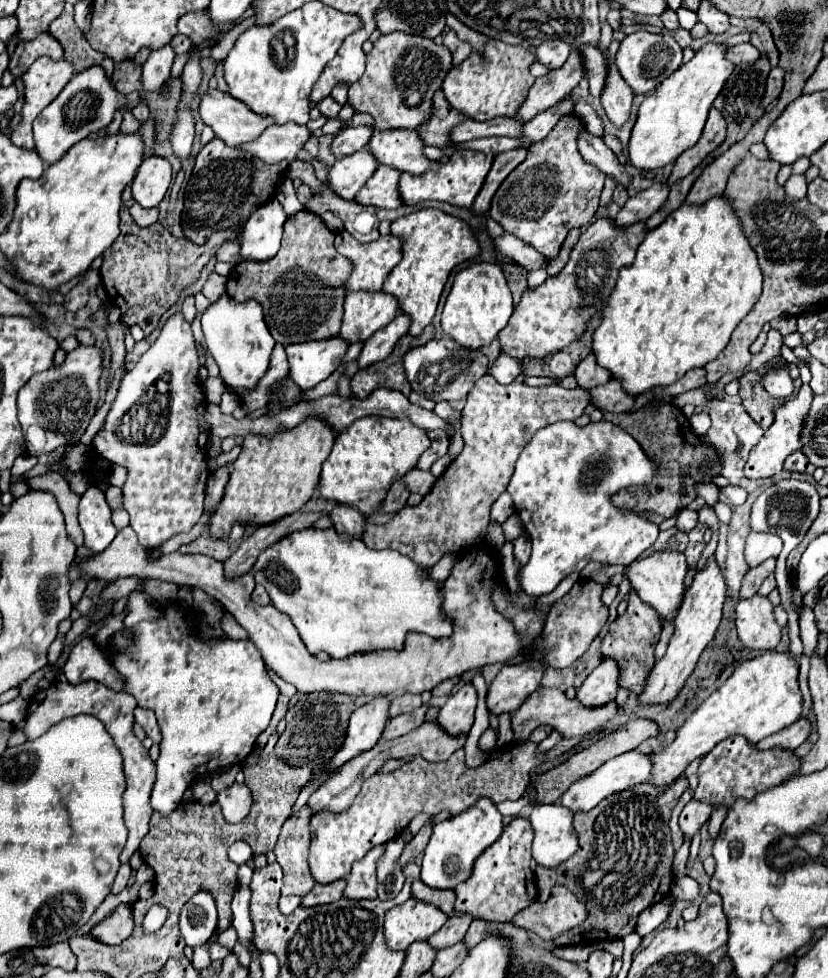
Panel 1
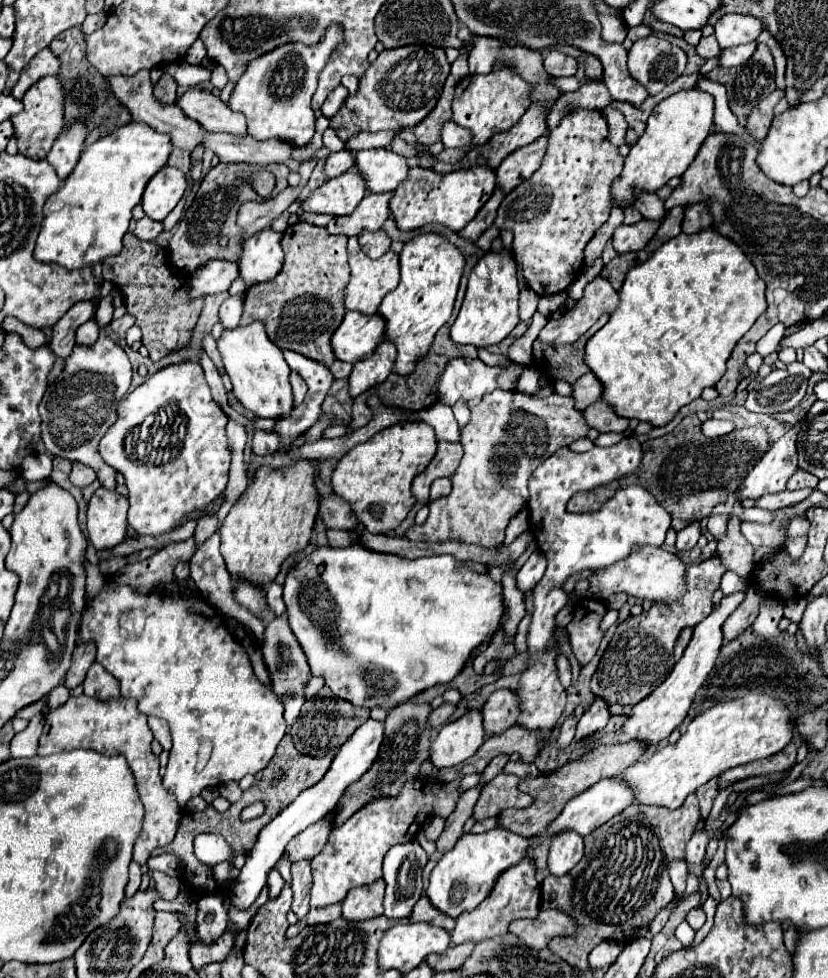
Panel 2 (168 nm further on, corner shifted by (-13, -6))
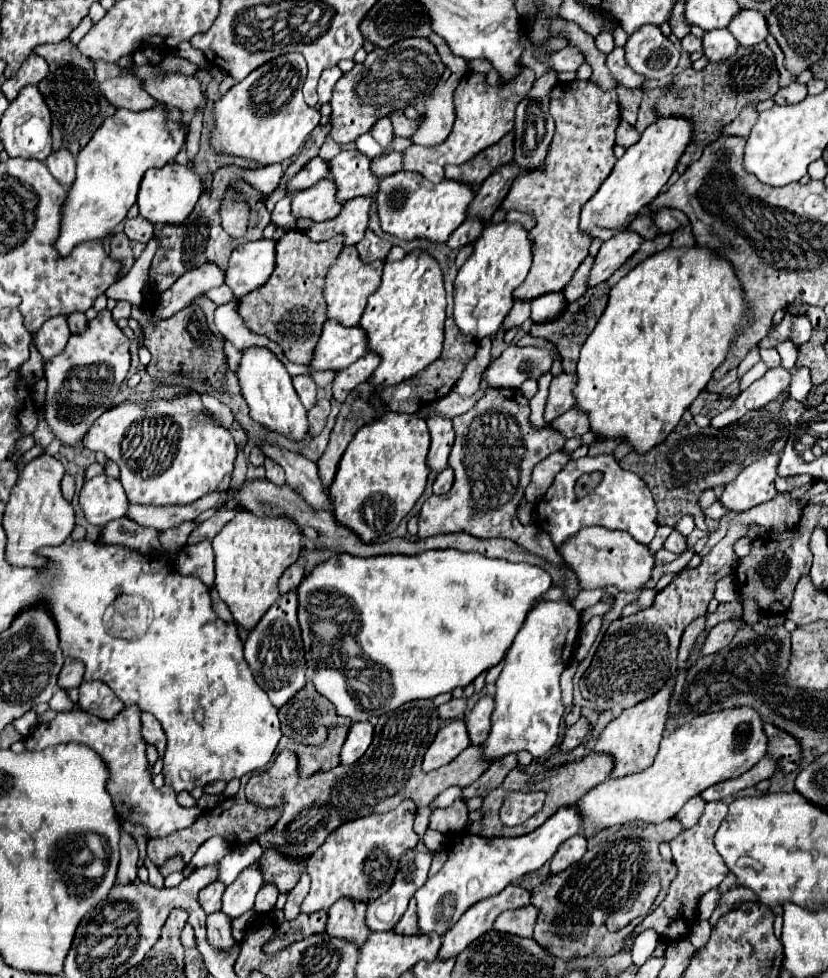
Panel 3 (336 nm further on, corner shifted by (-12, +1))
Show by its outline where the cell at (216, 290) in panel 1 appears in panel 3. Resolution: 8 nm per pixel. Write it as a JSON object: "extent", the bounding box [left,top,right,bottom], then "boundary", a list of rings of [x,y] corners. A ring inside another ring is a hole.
{"extent":[224,340,241,372],"boundary":[[[227,340],[224,341],[224,351],[227,356],[230,369],[233,372],[236,372],[241,358],[240,351]]]}

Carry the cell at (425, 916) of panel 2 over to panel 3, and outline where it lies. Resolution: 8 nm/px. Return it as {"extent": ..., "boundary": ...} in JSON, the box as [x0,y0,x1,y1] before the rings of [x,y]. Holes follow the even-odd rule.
{"extent":[394,898,418,934],"boundary":[[[412,898],[408,904],[408,910],[400,918],[400,922],[394,928],[398,934],[418,934],[418,916],[416,916],[416,900]]]}

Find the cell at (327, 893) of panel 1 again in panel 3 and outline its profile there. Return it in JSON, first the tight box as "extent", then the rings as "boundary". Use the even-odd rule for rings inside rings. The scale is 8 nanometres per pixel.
{"extent":[278,912,328,940],"boundary":[[[302,912],[302,914],[298,914],[296,920],[284,920],[282,924],[278,924],[278,934],[302,940],[310,934],[322,932],[326,928],[326,922],[328,922],[326,912],[312,912],[312,916],[304,916],[304,912]]]}

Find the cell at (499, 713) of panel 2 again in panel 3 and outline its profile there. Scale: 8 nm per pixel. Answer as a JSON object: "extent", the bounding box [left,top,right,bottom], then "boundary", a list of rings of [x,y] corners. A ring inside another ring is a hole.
{"extent":[466,694,494,744],"boundary":[[[486,694],[476,702],[474,710],[466,716],[466,726],[468,726],[472,744],[484,744],[484,740],[488,738],[488,732],[492,726],[492,722],[490,722],[492,712],[494,712],[494,698]]]}

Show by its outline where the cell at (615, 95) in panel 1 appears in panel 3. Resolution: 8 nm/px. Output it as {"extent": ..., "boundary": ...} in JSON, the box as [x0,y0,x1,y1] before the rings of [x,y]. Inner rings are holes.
{"extent":[606,48,644,88],"boundary":[[[614,48],[606,58],[606,66],[618,84],[622,84],[626,88],[642,88],[644,86],[644,76],[636,74],[632,68],[628,68],[628,64],[624,60],[624,48]]]}

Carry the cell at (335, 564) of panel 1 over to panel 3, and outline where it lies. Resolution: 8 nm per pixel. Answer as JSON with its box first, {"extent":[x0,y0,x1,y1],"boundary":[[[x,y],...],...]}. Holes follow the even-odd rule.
{"extent":[296,550,552,722],"boundary":[[[428,550],[420,552],[414,556],[370,556],[370,558],[360,558],[352,554],[336,554],[320,564],[314,566],[314,570],[304,576],[304,582],[296,588],[298,594],[298,622],[302,630],[302,640],[304,640],[304,650],[306,650],[306,678],[312,680],[316,690],[332,700],[336,706],[336,712],[340,716],[348,716],[354,722],[364,722],[370,720],[372,716],[382,716],[384,712],[396,710],[404,702],[418,700],[418,698],[434,698],[436,694],[450,692],[456,686],[468,686],[480,672],[496,666],[510,644],[514,642],[516,632],[522,628],[526,614],[532,608],[532,602],[540,598],[552,584],[552,578],[544,568],[536,568],[534,564],[512,564],[506,560],[494,560],[486,558],[476,552],[460,552],[460,550]]]}

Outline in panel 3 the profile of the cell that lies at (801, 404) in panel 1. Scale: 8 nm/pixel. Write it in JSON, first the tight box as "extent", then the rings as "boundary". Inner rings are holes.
{"extent":[720,454,780,512],"boundary":[[[768,454],[768,456],[760,458],[758,462],[746,466],[736,476],[736,480],[732,480],[724,488],[720,502],[732,512],[742,512],[756,504],[772,500],[778,494],[776,486],[774,486],[774,480],[778,476],[778,472],[776,472],[778,460],[780,460],[780,454],[776,454],[776,456]]]}

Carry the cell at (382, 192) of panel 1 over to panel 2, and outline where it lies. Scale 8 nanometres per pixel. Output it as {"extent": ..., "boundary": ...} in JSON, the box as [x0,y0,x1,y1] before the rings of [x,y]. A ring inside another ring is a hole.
{"extent":[327,195,389,235],"boundary":[[[365,195],[351,215],[335,217],[329,221],[327,231],[331,235],[361,235],[361,231],[379,231],[389,217],[389,195]]]}

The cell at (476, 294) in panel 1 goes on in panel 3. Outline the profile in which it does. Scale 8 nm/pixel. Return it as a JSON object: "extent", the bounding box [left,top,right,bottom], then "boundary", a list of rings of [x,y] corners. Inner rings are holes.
{"extent":[454,224,532,340],"boundary":[[[486,224],[480,238],[474,242],[472,256],[458,270],[454,282],[454,320],[464,336],[476,340],[492,336],[502,328],[514,296],[512,292],[524,282],[532,264],[530,234],[520,224]]]}

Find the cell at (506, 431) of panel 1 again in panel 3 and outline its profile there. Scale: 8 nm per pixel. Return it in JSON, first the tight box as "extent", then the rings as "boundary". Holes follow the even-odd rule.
{"extent":[418,402,568,568],"boundary":[[[478,402],[474,408],[476,418],[464,418],[464,414],[452,418],[456,430],[456,442],[450,452],[450,466],[454,468],[454,484],[450,492],[428,498],[420,512],[418,538],[436,534],[468,532],[478,538],[510,538],[536,556],[544,556],[556,568],[568,568],[550,537],[538,527],[522,526],[516,508],[524,498],[524,490],[530,484],[534,466],[548,454],[562,450],[564,436],[556,428],[534,428],[530,418],[522,416],[520,402]]]}

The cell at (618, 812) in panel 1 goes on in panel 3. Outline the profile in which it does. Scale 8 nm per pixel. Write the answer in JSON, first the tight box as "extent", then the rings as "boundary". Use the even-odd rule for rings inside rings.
{"extent":[532,816,682,960],"boundary":[[[674,816],[660,824],[622,824],[620,828],[602,828],[596,836],[588,838],[588,850],[584,858],[560,874],[550,874],[542,884],[532,892],[532,904],[540,910],[538,924],[534,928],[534,940],[542,944],[548,952],[562,960],[572,958],[608,958],[622,950],[622,940],[640,918],[632,920],[624,928],[610,932],[604,926],[604,920],[620,910],[630,910],[636,902],[644,882],[656,874],[660,876],[660,898],[666,896],[666,890],[676,876],[676,866],[662,860],[658,846],[670,842],[682,830],[682,822]]]}

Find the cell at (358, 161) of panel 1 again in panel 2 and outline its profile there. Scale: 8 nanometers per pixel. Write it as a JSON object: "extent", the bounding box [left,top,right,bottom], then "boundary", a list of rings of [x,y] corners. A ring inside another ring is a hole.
{"extent":[301,169,365,217],"boundary":[[[349,169],[343,175],[325,181],[307,199],[303,199],[301,209],[307,213],[327,213],[341,217],[349,215],[363,197],[365,191],[361,191],[361,179],[357,179],[353,169]]]}

